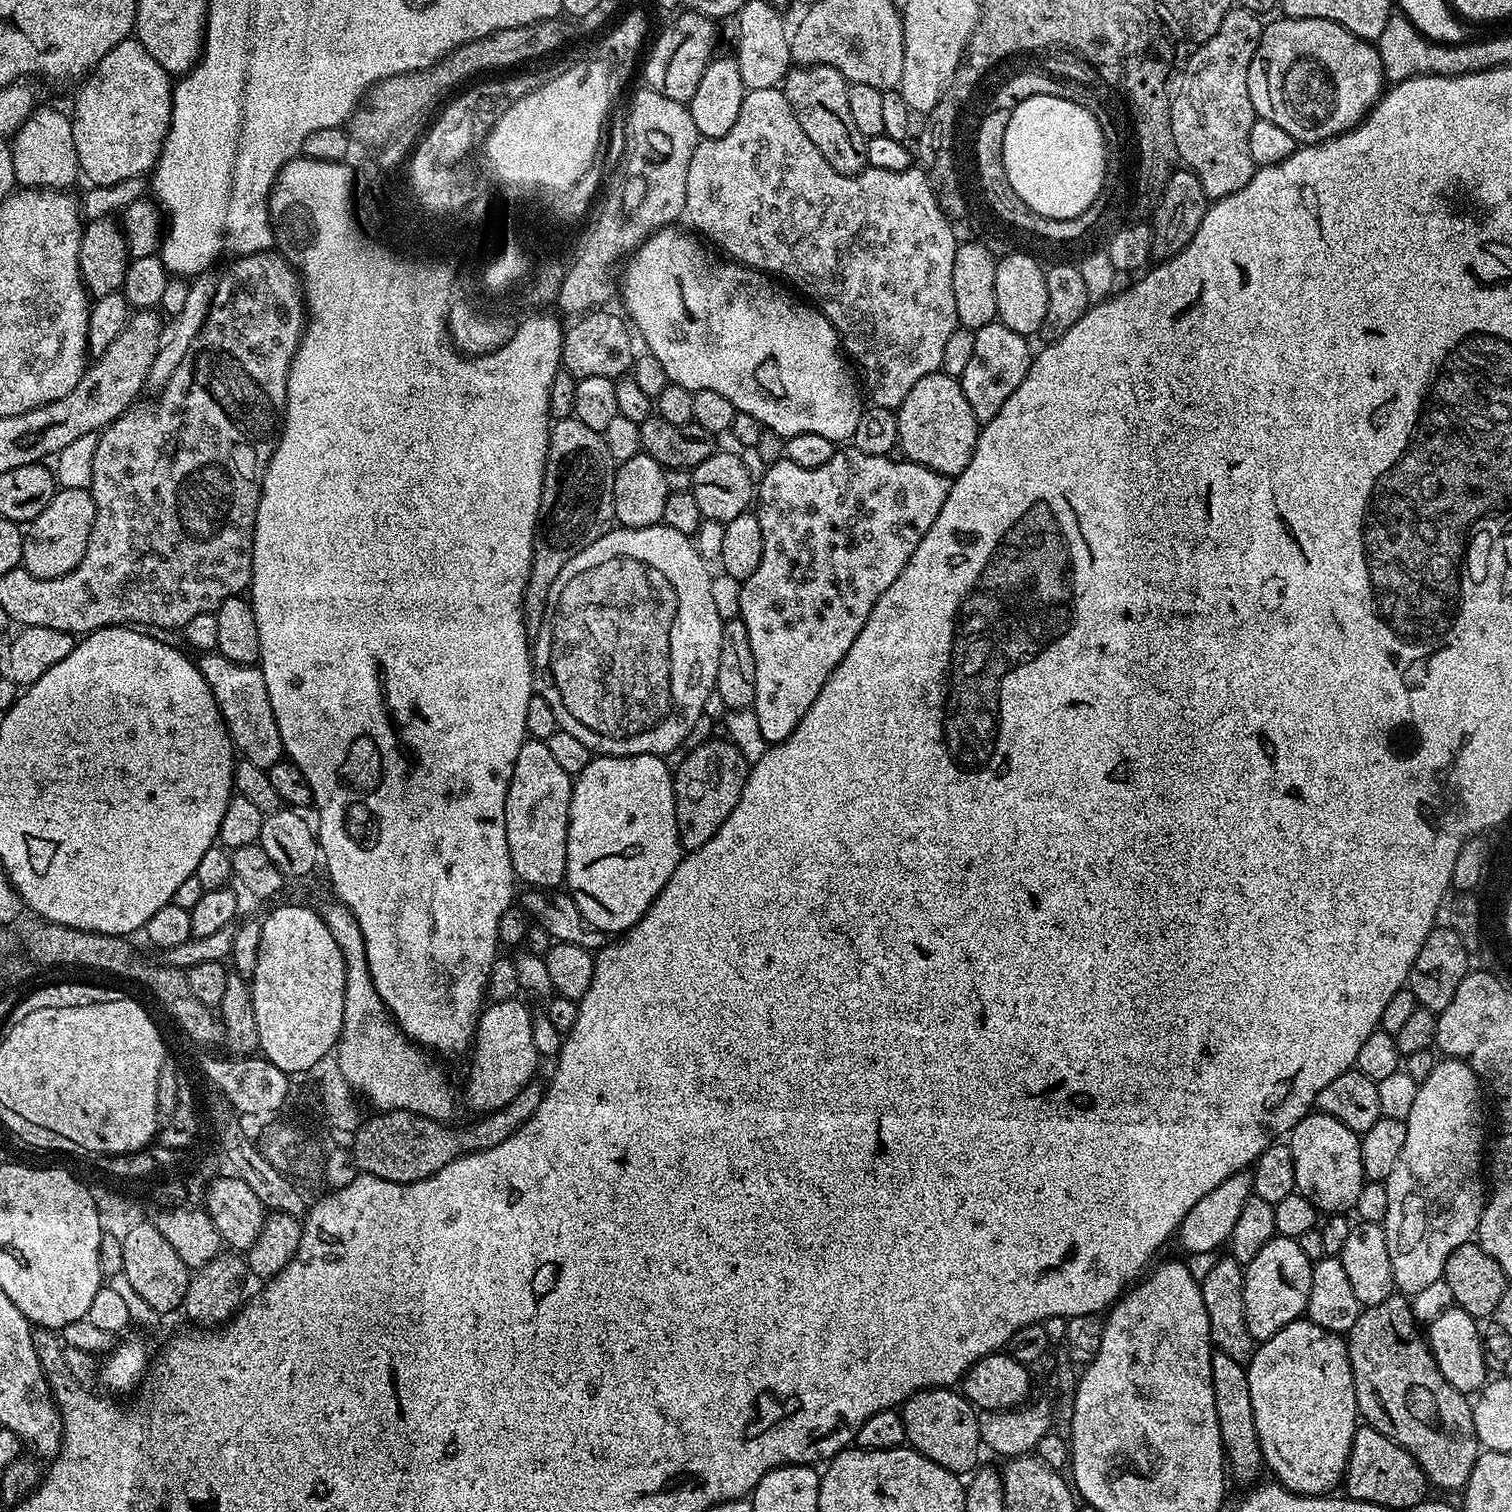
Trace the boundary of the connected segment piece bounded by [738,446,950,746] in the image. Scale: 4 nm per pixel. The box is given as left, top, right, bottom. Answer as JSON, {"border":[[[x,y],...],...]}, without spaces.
{"border":[[[851,446],[841,447],[830,458],[830,462],[825,462],[822,466],[807,468],[806,466],[794,466],[794,462],[777,458],[769,463],[764,470],[764,477],[758,482],[758,495],[754,500],[754,515],[762,526],[762,562],[758,562],[758,570],[750,574],[739,585],[740,588],[740,612],[738,618],[746,626],[746,634],[750,634],[750,650],[754,654],[754,702],[752,708],[758,718],[758,726],[762,729],[762,738],[766,738],[769,746],[780,744],[802,722],[806,710],[818,698],[822,686],[830,678],[830,674],[835,670],[842,658],[846,658],[846,650],[854,646],[854,638],[866,626],[866,618],[870,618],[870,610],[890,590],[890,582],[902,574],[906,562],[910,562],[910,554],[918,550],[918,542],[926,538],[926,530],[934,526],[934,518],[938,518],[938,510],[942,510],[942,502],[946,502],[946,494],[950,487],[949,477],[938,474],[921,464],[913,464],[911,460],[904,459],[902,462],[890,462],[886,456],[871,456],[862,454],[862,450]]]}

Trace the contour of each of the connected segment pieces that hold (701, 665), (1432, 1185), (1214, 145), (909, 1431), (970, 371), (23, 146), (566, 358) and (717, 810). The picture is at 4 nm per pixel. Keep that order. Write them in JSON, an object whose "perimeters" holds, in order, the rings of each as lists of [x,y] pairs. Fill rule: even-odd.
{"perimeters":[[[[662,522],[645,528],[616,526],[602,538],[590,542],[586,550],[574,554],[574,558],[570,558],[570,562],[566,562],[566,566],[558,570],[558,578],[554,578],[550,586],[542,626],[530,644],[534,692],[549,703],[559,731],[574,734],[574,738],[578,738],[578,742],[591,748],[593,753],[605,756],[650,754],[661,758],[667,757],[667,752],[674,751],[695,730],[708,699],[713,699],[718,678],[718,654],[722,652],[725,617],[720,616],[720,608],[716,605],[712,576],[708,573],[699,550],[692,543],[693,537],[682,534]]],[[[1451,1058],[1437,1059],[1434,1070],[1430,1070],[1430,1078],[1422,1082],[1416,1089],[1414,1096],[1414,1106],[1410,1109],[1406,1126],[1406,1146],[1402,1146],[1402,1155],[1398,1157],[1398,1162],[1394,1165],[1394,1170],[1390,1170],[1388,1179],[1383,1181],[1386,1190],[1386,1218],[1383,1222],[1383,1230],[1386,1234],[1386,1250],[1390,1250],[1390,1270],[1392,1271],[1393,1285],[1401,1293],[1424,1292],[1431,1284],[1439,1285],[1444,1278],[1444,1267],[1446,1258],[1458,1250],[1458,1246],[1469,1243],[1475,1237],[1476,1227],[1480,1225],[1480,1215],[1486,1203],[1486,1176],[1480,1173],[1480,1155],[1484,1152],[1484,1096],[1482,1091],[1482,1081],[1476,1075],[1470,1065],[1464,1060],[1453,1060]]],[[[1233,6],[1212,37],[1191,49],[1192,57],[1185,62],[1180,85],[1177,88],[1175,85],[1170,100],[1170,126],[1179,163],[1184,163],[1181,165],[1196,175],[1198,182],[1202,182],[1202,190],[1206,190],[1213,201],[1242,190],[1242,186],[1250,182],[1254,171],[1250,158],[1250,126],[1254,126],[1258,117],[1250,102],[1248,75],[1263,32],[1264,24],[1257,13]]],[[[949,1387],[926,1388],[904,1401],[900,1413],[905,1441],[924,1457],[959,1476],[977,1467],[978,1452],[982,1450],[979,1415],[963,1393]]],[[[993,322],[975,329],[975,333],[974,354],[958,379],[962,394],[966,394],[966,402],[970,402],[970,410],[974,410],[977,421],[987,422],[1002,410],[1002,402],[1022,386],[1022,378],[1026,378],[1033,353],[1028,352],[1029,341],[1005,324]]],[[[37,107],[26,118],[26,122],[11,137],[14,174],[17,185],[25,188],[71,189],[76,176],[81,175],[78,150],[74,150],[72,121],[56,108]]],[[[593,310],[573,319],[567,325],[562,342],[560,363],[577,381],[582,378],[610,378],[617,381],[632,371],[634,332],[623,315],[615,316],[608,310]],[[629,328],[629,329],[628,329]]],[[[724,738],[698,745],[680,765],[675,765],[672,789],[676,795],[676,825],[680,847],[685,853],[706,846],[718,834],[742,794],[749,767],[744,755]]]]}

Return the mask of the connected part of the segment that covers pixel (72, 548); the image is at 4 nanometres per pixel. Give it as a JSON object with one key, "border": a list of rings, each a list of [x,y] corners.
{"border":[[[60,488],[50,506],[46,506],[46,510],[27,525],[22,567],[34,578],[58,578],[62,574],[70,574],[86,554],[95,513],[94,498],[89,489]]]}

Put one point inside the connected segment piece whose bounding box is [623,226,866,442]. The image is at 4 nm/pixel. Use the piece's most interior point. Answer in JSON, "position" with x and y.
{"position":[715,325]}

